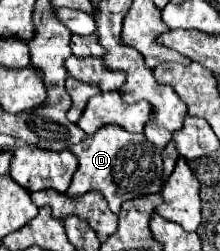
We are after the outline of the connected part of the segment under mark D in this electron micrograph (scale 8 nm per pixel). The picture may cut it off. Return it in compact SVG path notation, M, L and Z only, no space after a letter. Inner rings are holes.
M104 125L98 133L84 137L78 145L72 147L72 153L78 157L78 169L72 177L68 197L76 199L88 191L100 191L112 213L120 211L120 205L128 199L160 193L162 189L162 157L154 143L146 139L142 133L126 133L118 129L118 125Z

